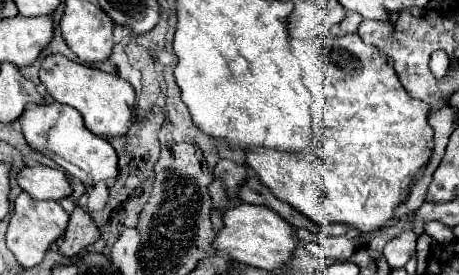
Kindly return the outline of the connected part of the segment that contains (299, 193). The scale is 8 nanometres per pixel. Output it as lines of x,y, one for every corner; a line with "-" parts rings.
357,33
321,39
321,65
319,75
313,75
315,81
321,81
325,97
321,137
315,137
311,149
305,149
303,153
279,153
279,149
267,147
247,149
245,161
277,199
289,203
305,217
319,225
347,223
353,225
361,237
369,237
369,233
381,229
393,217
393,209
405,199
413,175
431,157
433,131
427,123
429,105
411,97
403,85
399,85
391,61
387,61
375,45
363,43

